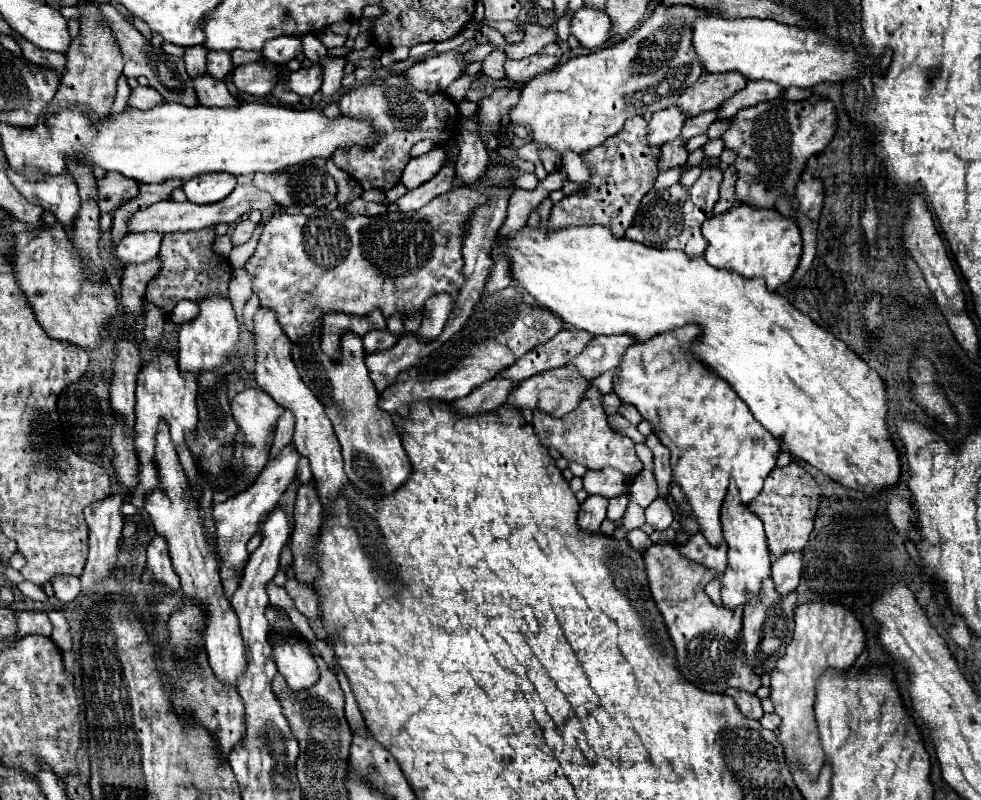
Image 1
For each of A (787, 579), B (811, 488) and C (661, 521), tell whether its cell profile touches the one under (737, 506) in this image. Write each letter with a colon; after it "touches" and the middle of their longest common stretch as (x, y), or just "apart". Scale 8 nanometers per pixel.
A: touches (770, 568)
B: touches (763, 529)
C: apart

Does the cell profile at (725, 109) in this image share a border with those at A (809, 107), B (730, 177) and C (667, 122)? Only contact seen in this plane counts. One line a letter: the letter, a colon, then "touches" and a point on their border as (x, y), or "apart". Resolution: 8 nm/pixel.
A: touches (755, 104)
B: apart
C: apart

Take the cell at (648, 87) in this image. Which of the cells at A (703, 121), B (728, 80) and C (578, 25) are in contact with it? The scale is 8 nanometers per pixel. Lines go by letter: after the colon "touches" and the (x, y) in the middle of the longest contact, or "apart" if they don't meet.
A: apart
B: touches (688, 88)
C: touches (599, 48)

